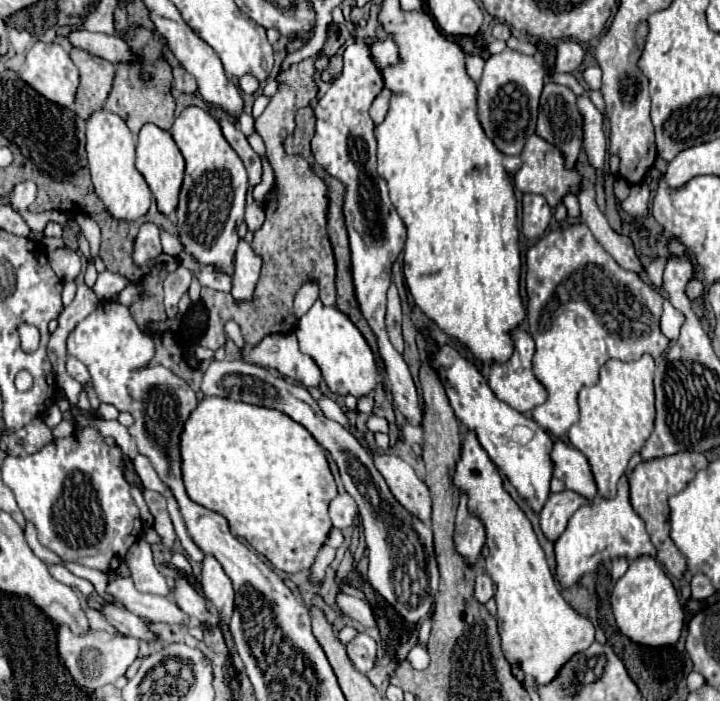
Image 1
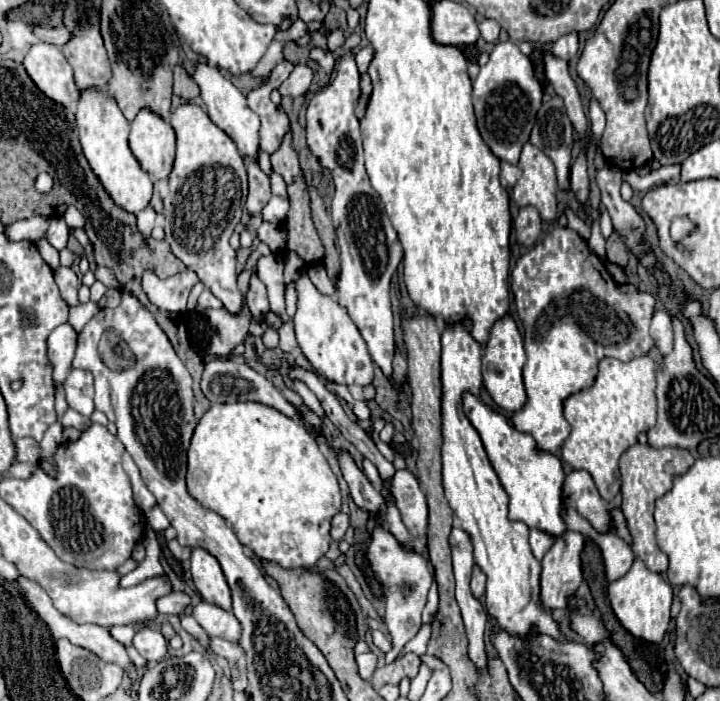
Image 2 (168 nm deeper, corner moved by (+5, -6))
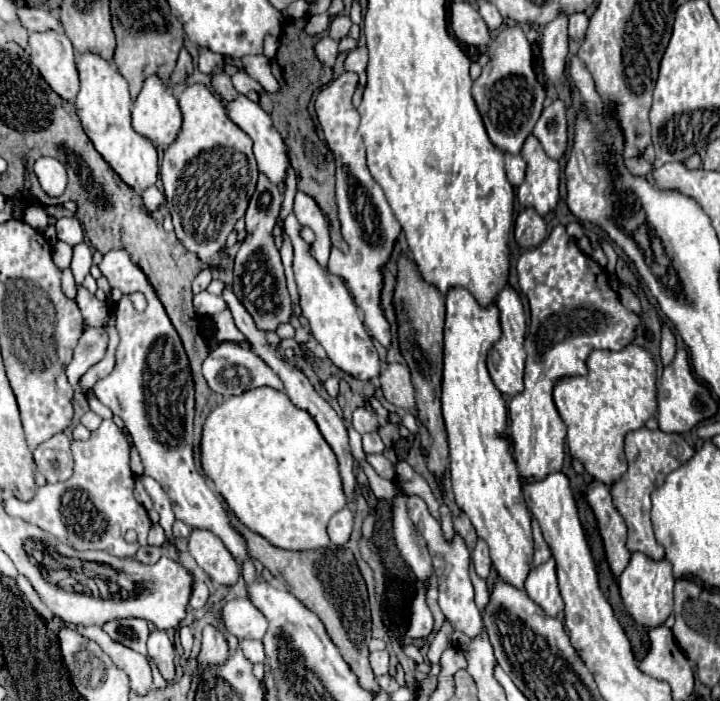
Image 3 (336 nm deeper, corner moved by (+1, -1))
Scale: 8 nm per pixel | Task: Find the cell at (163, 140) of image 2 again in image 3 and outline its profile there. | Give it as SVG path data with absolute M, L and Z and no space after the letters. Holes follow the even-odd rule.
M157 76L145 80L133 104L133 130L157 148L167 148L181 130L181 110L171 88Z

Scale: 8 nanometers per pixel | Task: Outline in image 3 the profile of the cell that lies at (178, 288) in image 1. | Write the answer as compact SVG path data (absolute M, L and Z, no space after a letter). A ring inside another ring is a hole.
M205 268L205 270L201 270L201 272L195 276L195 280L193 280L193 284L191 284L193 294L197 294L197 292L205 290L209 282L211 282L211 270L209 270L209 268Z

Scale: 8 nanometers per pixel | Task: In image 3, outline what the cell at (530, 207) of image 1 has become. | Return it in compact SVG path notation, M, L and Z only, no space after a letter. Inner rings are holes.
M525 208L517 214L515 220L515 240L523 248L533 248L543 242L547 236L547 226L545 220L537 214L533 208Z

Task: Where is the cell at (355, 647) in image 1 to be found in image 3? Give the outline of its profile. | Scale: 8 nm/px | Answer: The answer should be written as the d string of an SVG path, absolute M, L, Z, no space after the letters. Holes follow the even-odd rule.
M371 652L369 662L371 662L371 668L377 678L387 674L387 670L389 670L389 654L387 652Z

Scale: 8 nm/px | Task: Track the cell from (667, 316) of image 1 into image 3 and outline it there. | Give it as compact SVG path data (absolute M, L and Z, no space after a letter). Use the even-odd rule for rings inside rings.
M663 326L663 328L661 328L661 362L663 362L663 364L673 362L675 350L677 350L675 334L673 334L667 326Z

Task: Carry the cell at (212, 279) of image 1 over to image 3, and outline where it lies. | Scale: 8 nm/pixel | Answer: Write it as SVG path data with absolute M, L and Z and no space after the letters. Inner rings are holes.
M205 290L199 292L199 294L195 294L193 306L195 306L195 312L201 314L201 316L213 316L213 314L217 314L217 312L221 312L221 310L227 308L227 304L225 304L225 300L221 296L209 294Z

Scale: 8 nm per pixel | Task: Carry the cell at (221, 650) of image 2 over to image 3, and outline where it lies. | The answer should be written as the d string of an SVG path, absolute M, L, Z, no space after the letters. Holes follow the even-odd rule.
M239 640L239 650L245 654L245 658L249 662L263 662L265 654L263 654L263 646L259 640Z

